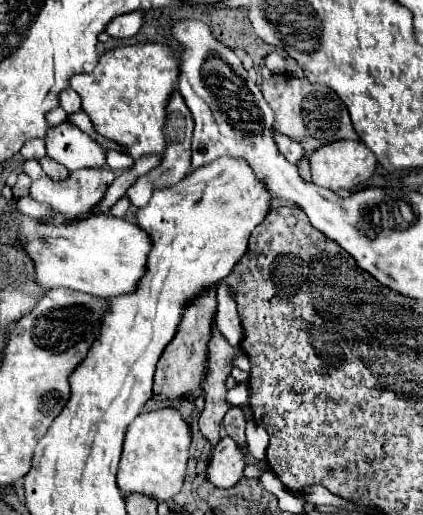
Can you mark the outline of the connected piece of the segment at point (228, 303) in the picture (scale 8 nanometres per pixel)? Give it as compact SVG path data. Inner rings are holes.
M219 284L217 288L217 312L215 312L215 326L223 334L225 340L229 340L231 346L239 346L243 338L241 322L237 316L237 304L227 292L227 286Z

